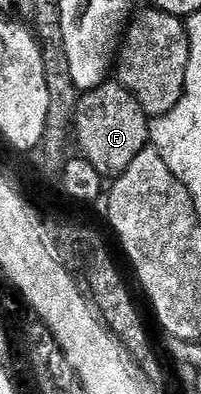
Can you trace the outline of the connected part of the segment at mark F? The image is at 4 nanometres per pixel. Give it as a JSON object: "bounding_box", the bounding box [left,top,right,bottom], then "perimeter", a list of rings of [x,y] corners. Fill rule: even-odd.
{"bounding_box":[74,80,150,180],"perimeter":[[[118,80],[104,81],[93,90],[83,91],[76,99],[74,142],[80,145],[82,157],[90,160],[105,180],[115,180],[134,164],[134,156],[149,145],[150,115]]]}

